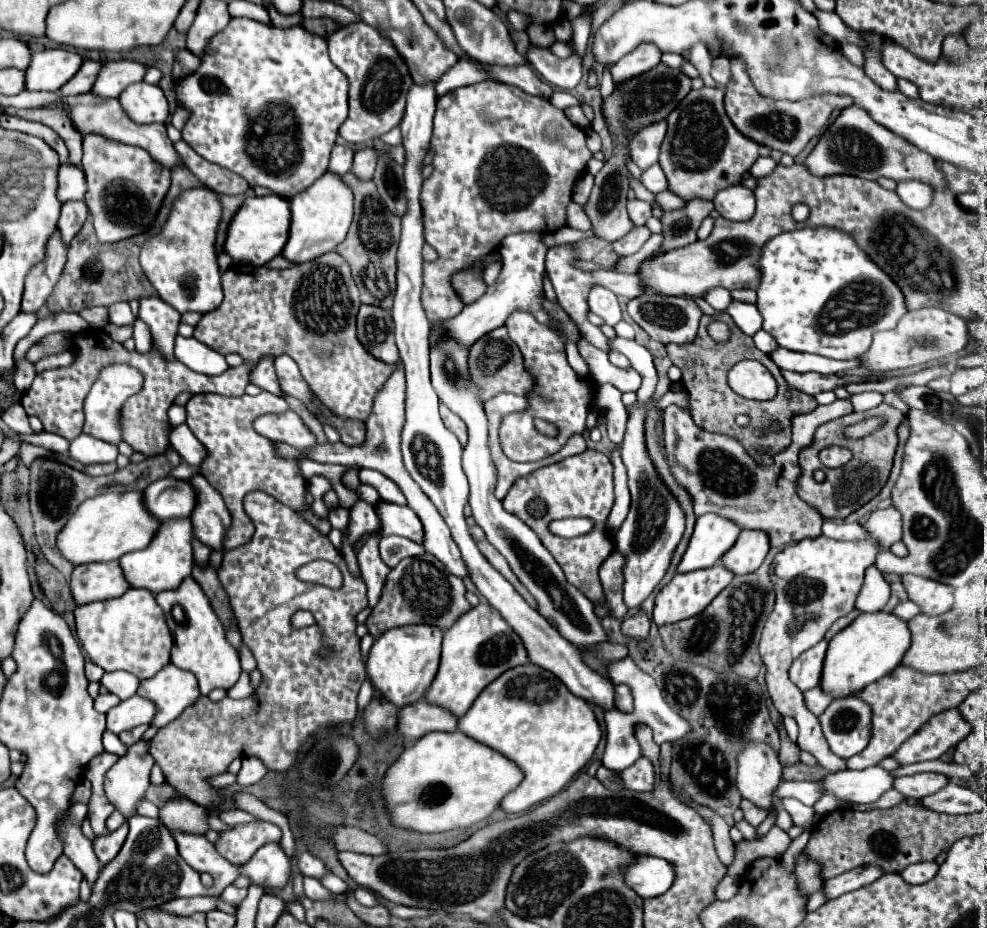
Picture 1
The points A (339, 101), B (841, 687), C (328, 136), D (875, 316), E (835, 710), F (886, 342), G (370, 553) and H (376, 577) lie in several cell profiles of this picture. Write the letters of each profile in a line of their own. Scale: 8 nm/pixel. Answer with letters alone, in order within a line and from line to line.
A C
B
D
E
F
G H

